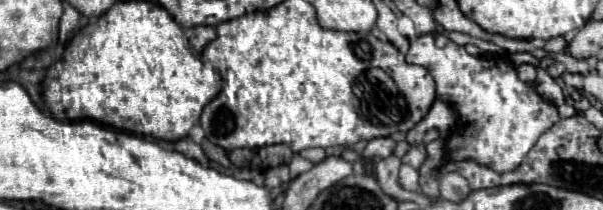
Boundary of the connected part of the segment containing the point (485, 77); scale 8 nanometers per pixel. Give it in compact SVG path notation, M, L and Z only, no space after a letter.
M429 33L417 37L407 51L407 61L425 67L431 73L437 85L437 99L449 103L459 114L471 114L471 121L465 121L457 131L459 139L449 145L447 157L451 161L491 165L499 173L517 169L537 137L559 121L555 105L547 103L531 83L519 81L511 61L493 55L473 57L465 47L439 35L441 33Z

